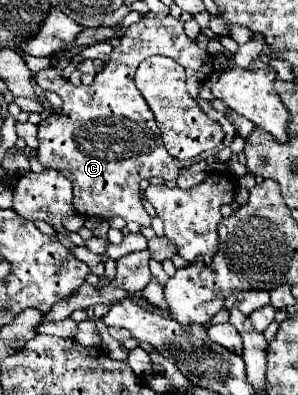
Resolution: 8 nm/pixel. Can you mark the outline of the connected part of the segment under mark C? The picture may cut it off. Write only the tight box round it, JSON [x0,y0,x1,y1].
[35,16,213,226]

